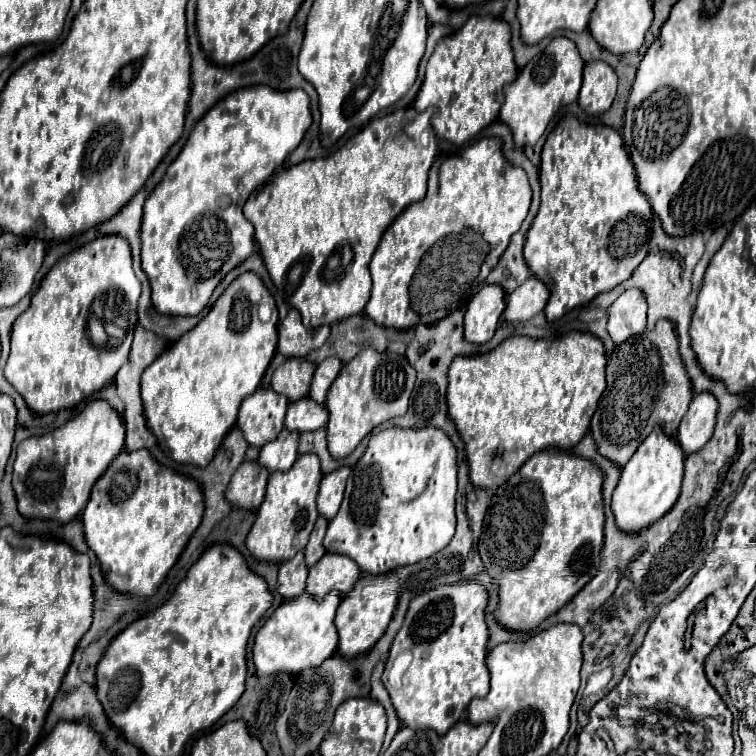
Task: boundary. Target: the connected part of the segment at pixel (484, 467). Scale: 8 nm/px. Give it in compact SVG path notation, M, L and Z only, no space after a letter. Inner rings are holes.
M570 331L556 339L508 337L496 349L472 357L456 357L448 369L448 415L466 443L470 479L476 487L500 487L534 453L558 447L572 449L588 431L596 403L606 387L604 343L592 333Z

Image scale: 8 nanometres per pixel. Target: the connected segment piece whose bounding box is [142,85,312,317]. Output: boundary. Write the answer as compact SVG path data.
M260 85L226 95L194 125L184 149L144 203L142 269L152 287L156 311L172 317L194 317L202 313L224 275L250 257L254 249L254 227L244 219L242 205L272 175L276 165L300 145L310 123L310 99L302 89L276 91Z

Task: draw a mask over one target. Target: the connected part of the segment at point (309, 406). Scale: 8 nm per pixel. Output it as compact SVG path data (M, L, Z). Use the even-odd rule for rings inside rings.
M310 397L298 399L296 403L288 405L288 413L286 413L286 429L290 431L316 431L320 427L324 427L328 421L328 411L324 405L316 405L316 401L312 401Z

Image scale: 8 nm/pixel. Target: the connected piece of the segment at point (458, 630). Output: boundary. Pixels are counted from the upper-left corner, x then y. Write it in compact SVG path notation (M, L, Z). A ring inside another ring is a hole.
M460 581L454 585L440 585L434 587L432 591L426 591L412 599L406 619L392 643L388 661L392 663L396 655L402 651L412 653L412 663L406 669L402 677L402 687L392 689L386 685L388 695L392 699L392 705L400 717L400 721L406 727L416 727L416 729L434 729L438 735L444 735L450 731L452 725L456 725L468 703L474 697L484 697L490 689L490 671L486 669L486 653L488 653L488 627L486 627L486 607L488 607L490 595L488 591L476 583L476 581Z

